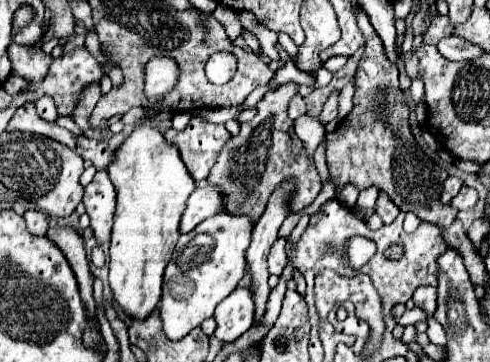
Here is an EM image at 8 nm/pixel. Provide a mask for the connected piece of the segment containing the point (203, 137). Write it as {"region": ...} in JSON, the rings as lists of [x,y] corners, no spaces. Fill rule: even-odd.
{"region":[[[192,117],[184,131],[176,133],[174,129],[168,129],[164,135],[170,143],[178,145],[180,155],[196,181],[208,177],[220,149],[232,137],[224,125],[214,125],[200,117]]]}

